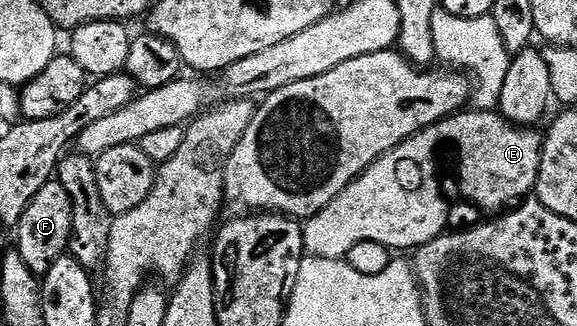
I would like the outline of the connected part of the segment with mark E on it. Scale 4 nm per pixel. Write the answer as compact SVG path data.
M472 108L450 118L443 118L441 122L428 126L421 134L408 138L401 146L394 147L390 153L383 154L346 189L338 192L338 196L334 196L334 200L330 200L330 204L326 204L322 212L307 219L303 223L305 251L313 258L344 260L347 259L350 248L354 248L354 244L362 244L362 240L374 240L393 252L415 252L421 246L430 244L430 240L439 238L449 229L448 206L440 195L440 182L436 179L436 149L443 142L453 142L460 153L460 190L474 205L481 206L484 210L496 210L499 206L507 207L531 195L536 188L542 145L541 135L536 135L536 132L532 128L513 126L499 112L490 110Z

